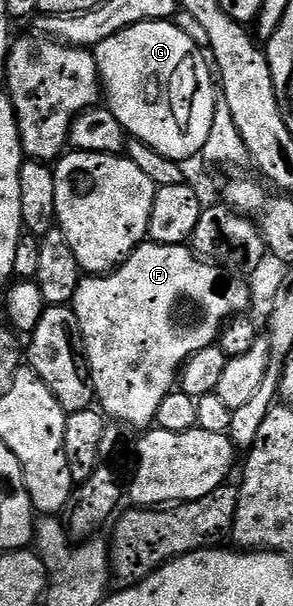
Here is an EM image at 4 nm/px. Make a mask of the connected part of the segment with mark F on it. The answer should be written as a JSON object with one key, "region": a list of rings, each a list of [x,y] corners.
{"region":[[[144,242],[133,250],[133,254],[124,264],[120,264],[114,272],[108,272],[101,276],[88,275],[80,279],[77,286],[77,294],[73,301],[73,307],[77,314],[77,322],[81,326],[81,334],[85,342],[87,351],[87,361],[91,371],[91,381],[95,387],[95,399],[101,405],[102,411],[106,413],[112,421],[120,425],[132,424],[138,430],[147,430],[155,424],[157,410],[161,410],[161,402],[165,402],[167,395],[176,391],[179,377],[191,355],[197,350],[205,350],[210,344],[216,343],[220,339],[225,325],[231,317],[248,311],[251,304],[251,288],[243,280],[234,280],[234,275],[228,274],[220,265],[210,263],[200,258],[187,244],[156,244],[154,242]]]}

